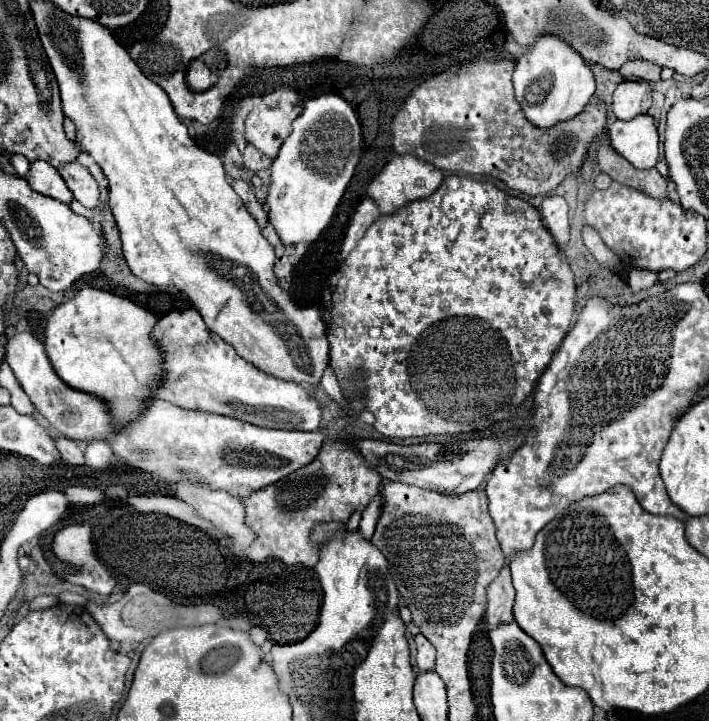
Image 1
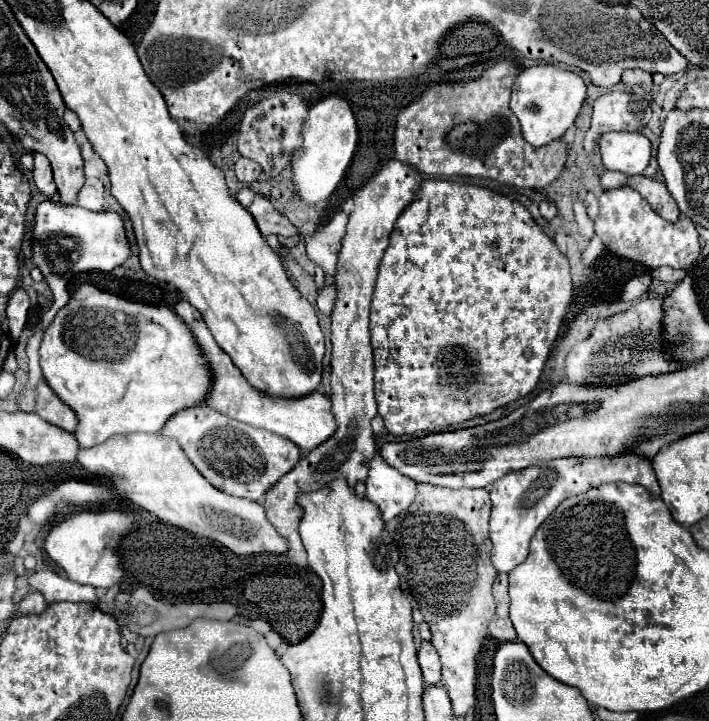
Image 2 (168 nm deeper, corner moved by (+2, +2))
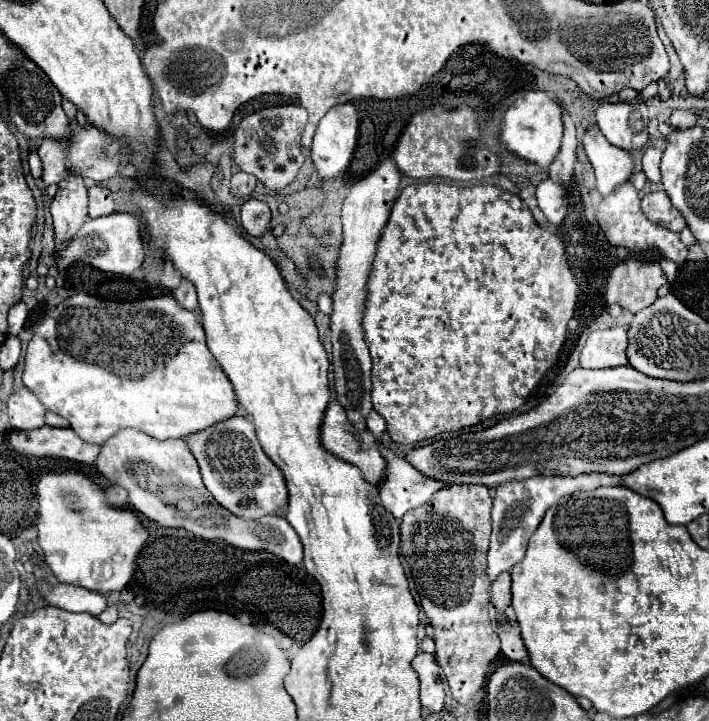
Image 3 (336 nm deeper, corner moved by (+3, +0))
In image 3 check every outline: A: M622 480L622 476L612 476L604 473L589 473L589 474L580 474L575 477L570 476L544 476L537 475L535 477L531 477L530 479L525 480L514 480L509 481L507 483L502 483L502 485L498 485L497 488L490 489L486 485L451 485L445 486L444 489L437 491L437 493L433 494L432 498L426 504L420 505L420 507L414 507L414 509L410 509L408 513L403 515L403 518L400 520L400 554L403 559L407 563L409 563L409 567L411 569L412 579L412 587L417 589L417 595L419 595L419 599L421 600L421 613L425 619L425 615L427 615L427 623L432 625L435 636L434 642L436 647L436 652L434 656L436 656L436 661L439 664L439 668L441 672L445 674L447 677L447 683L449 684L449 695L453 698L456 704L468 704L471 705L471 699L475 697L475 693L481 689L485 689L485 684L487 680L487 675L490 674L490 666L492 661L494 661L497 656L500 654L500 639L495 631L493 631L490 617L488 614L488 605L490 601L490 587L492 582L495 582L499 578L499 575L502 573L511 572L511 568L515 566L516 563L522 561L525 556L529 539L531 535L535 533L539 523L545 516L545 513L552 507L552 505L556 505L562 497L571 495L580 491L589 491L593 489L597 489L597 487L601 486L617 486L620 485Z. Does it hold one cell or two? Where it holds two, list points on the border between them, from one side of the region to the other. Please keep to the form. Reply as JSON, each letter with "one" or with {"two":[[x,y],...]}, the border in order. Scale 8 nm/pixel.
{"A":{"two":[[492,490],[491,532],[486,550],[485,567],[486,576],[491,582]]}}

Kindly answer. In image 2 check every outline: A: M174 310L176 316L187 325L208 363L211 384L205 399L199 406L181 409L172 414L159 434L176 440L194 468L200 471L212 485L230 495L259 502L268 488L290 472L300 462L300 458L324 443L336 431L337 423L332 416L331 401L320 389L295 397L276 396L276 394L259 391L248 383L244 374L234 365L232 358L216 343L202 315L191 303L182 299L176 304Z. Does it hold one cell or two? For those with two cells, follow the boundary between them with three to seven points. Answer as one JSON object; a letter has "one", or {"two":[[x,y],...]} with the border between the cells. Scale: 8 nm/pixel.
{"A":{"two":[[200,405],[207,405],[241,422],[285,436],[299,446],[302,456]]}}

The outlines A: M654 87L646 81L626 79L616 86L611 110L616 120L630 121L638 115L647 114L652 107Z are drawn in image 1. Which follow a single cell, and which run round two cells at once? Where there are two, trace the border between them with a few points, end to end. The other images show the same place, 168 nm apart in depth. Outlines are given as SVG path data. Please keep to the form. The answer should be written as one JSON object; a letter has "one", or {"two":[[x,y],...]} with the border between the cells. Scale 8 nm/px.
{"A":"one"}

